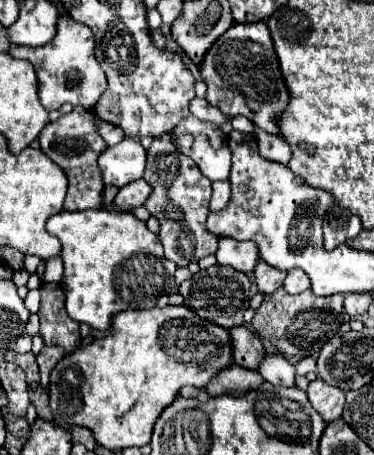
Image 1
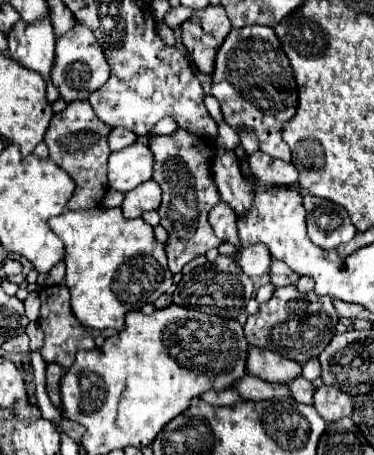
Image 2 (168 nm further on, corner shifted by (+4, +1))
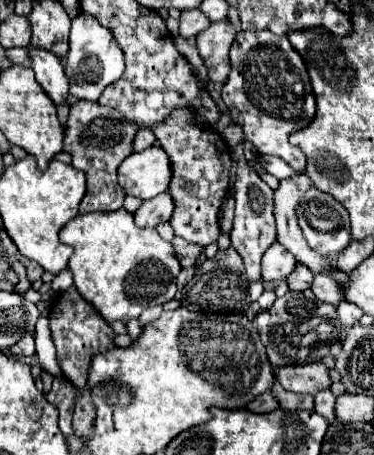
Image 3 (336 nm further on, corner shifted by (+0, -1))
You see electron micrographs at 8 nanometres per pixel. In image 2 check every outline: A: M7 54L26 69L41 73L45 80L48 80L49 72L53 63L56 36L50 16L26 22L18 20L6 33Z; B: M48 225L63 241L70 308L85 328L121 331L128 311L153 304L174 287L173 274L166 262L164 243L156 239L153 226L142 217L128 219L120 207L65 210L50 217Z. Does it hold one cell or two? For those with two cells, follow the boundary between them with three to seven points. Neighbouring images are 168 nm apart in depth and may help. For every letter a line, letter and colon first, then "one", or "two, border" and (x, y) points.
A: one
B: one

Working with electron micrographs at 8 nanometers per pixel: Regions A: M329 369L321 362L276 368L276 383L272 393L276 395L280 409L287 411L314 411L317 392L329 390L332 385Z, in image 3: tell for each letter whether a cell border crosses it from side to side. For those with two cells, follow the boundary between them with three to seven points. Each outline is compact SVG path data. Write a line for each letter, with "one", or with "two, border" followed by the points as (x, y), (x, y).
A: two, border (276, 382), (286, 390), (294, 393), (307, 393), (313, 396)

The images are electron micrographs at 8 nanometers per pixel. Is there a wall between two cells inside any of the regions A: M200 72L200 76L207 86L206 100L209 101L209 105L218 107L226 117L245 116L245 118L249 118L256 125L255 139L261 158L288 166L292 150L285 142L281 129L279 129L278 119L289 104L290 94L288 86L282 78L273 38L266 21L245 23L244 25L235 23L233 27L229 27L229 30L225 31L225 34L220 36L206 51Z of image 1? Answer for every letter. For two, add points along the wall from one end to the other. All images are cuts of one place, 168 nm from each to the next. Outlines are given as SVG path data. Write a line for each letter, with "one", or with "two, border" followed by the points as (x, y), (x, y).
A: two, border (256, 127), (258, 126), (266, 132), (283, 139)

